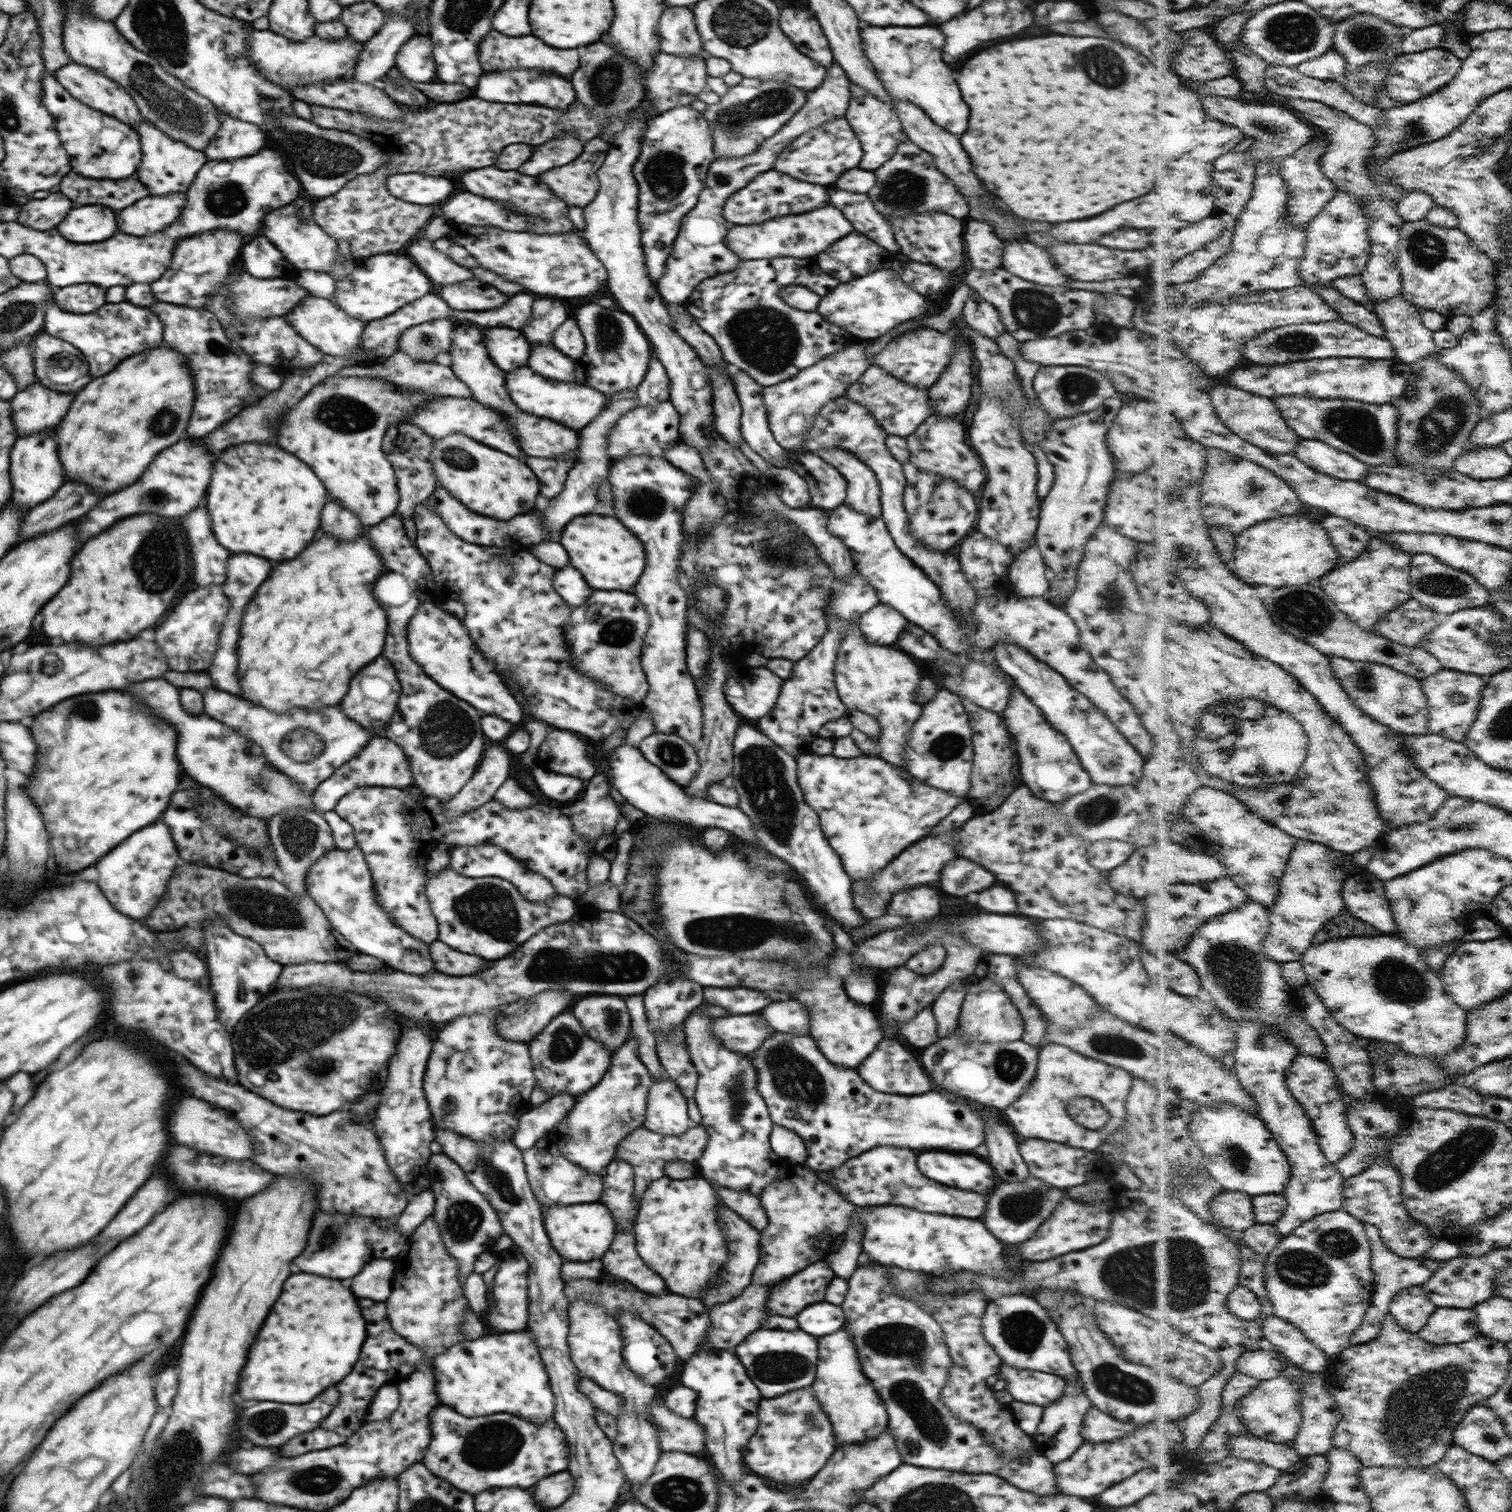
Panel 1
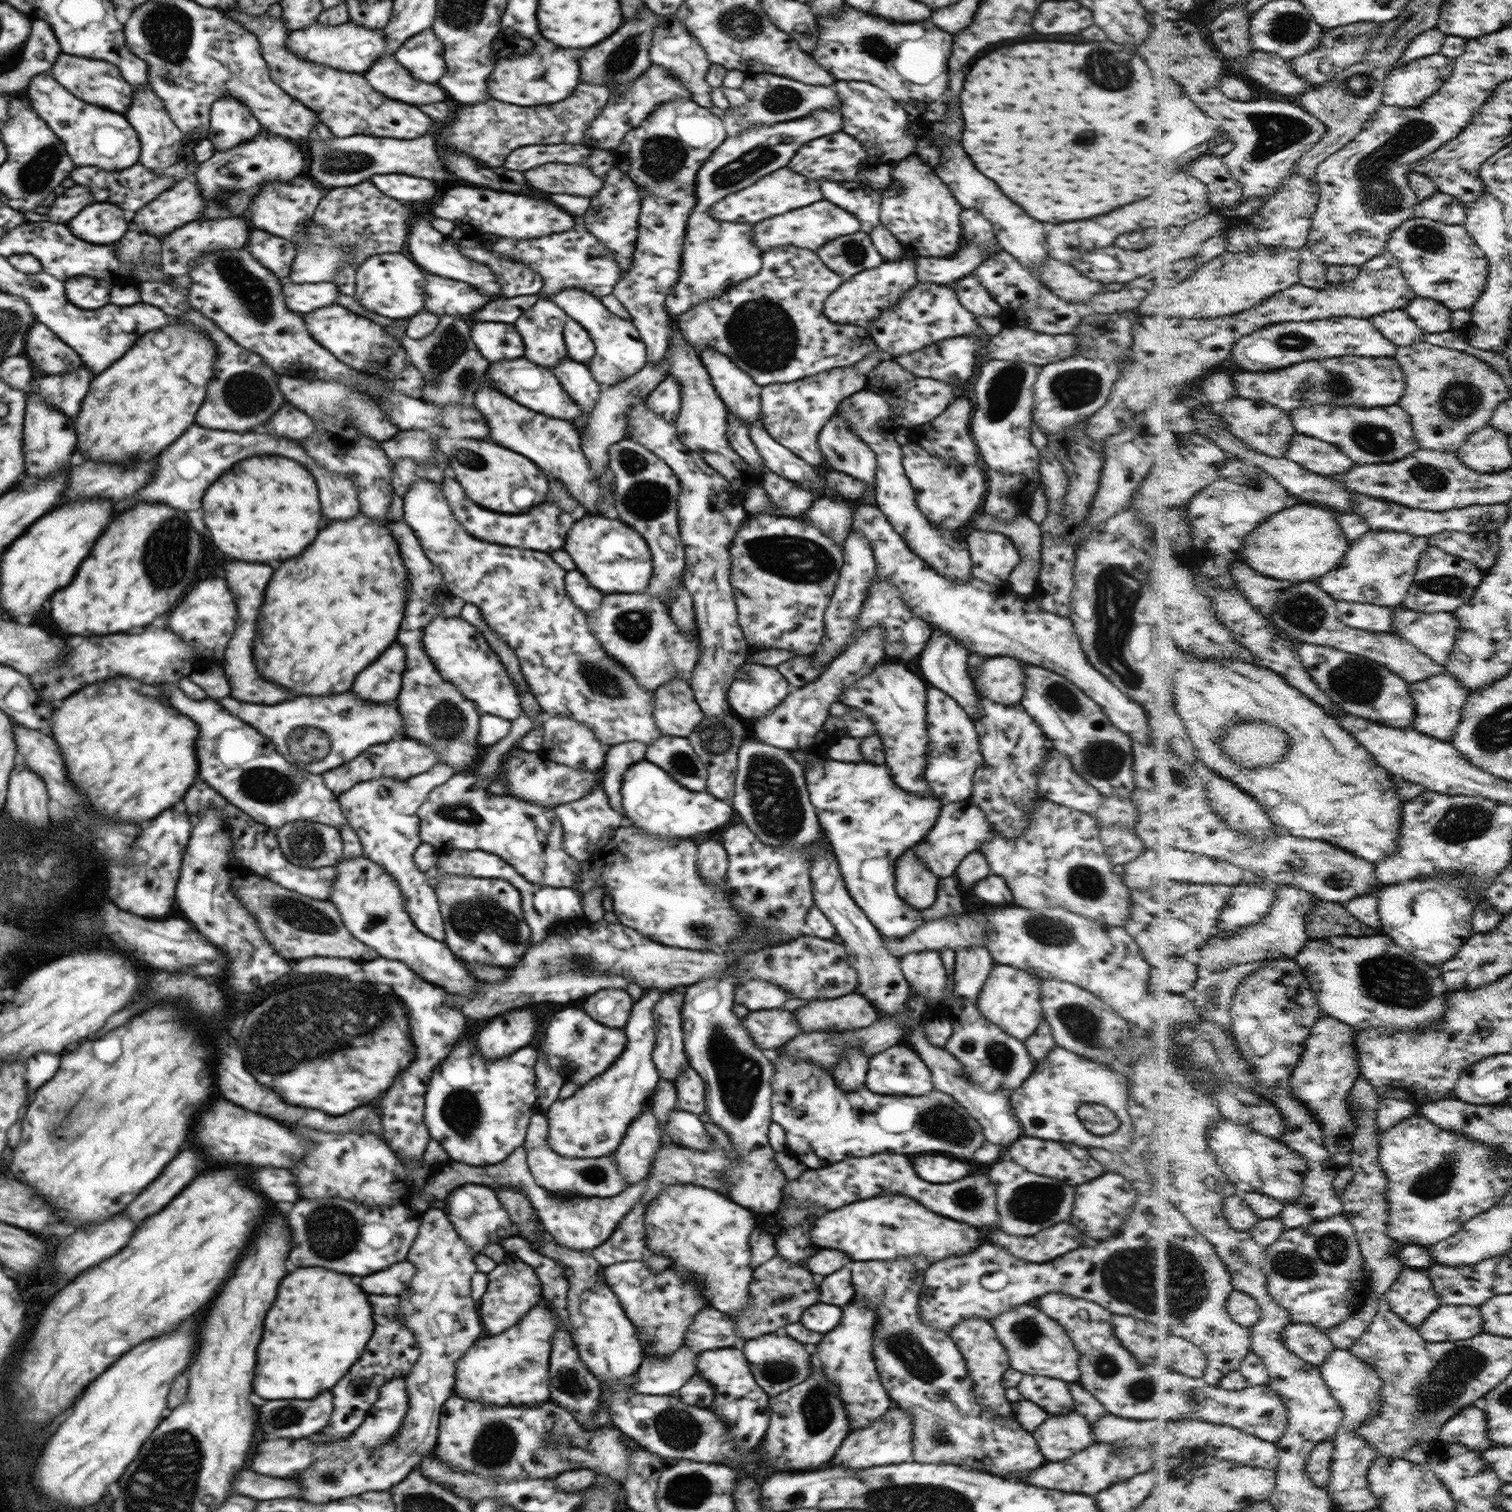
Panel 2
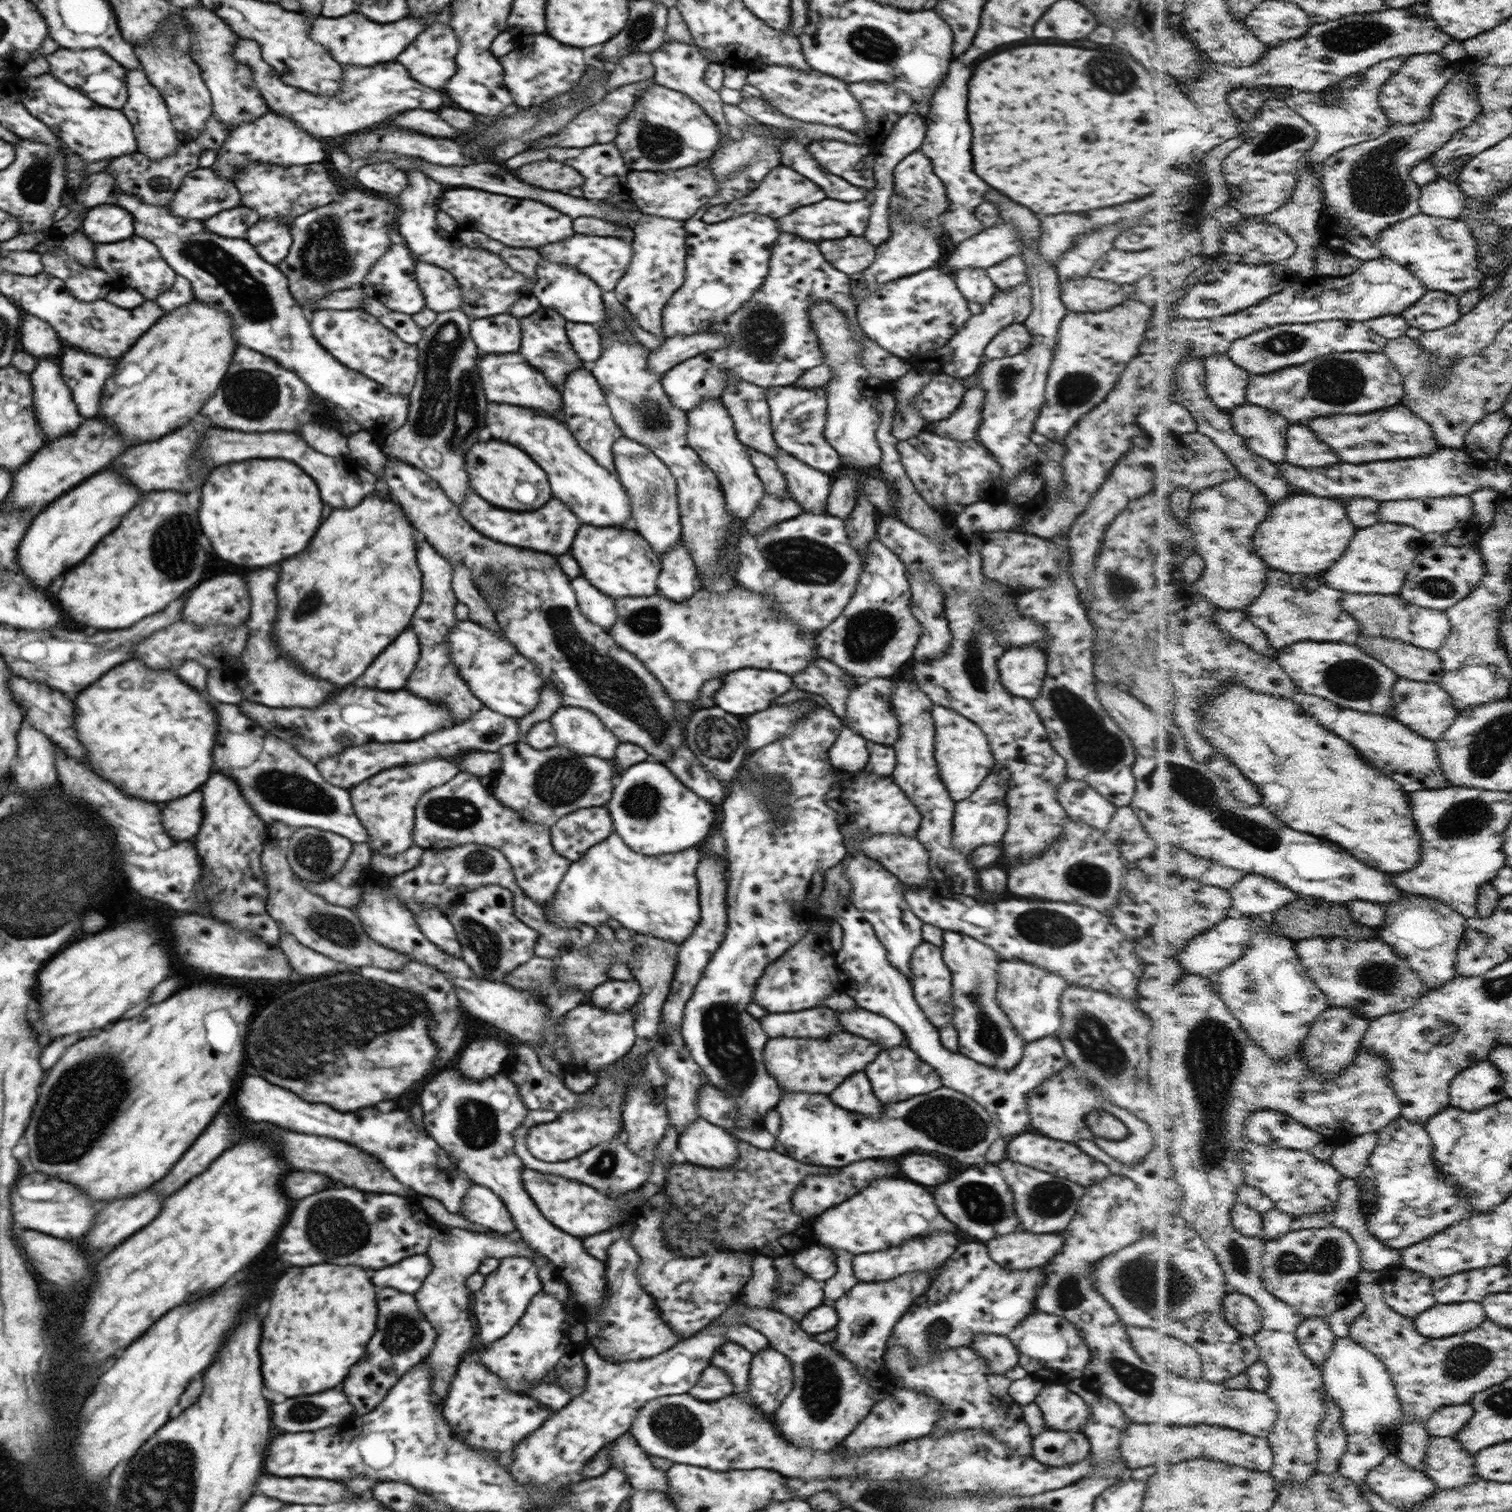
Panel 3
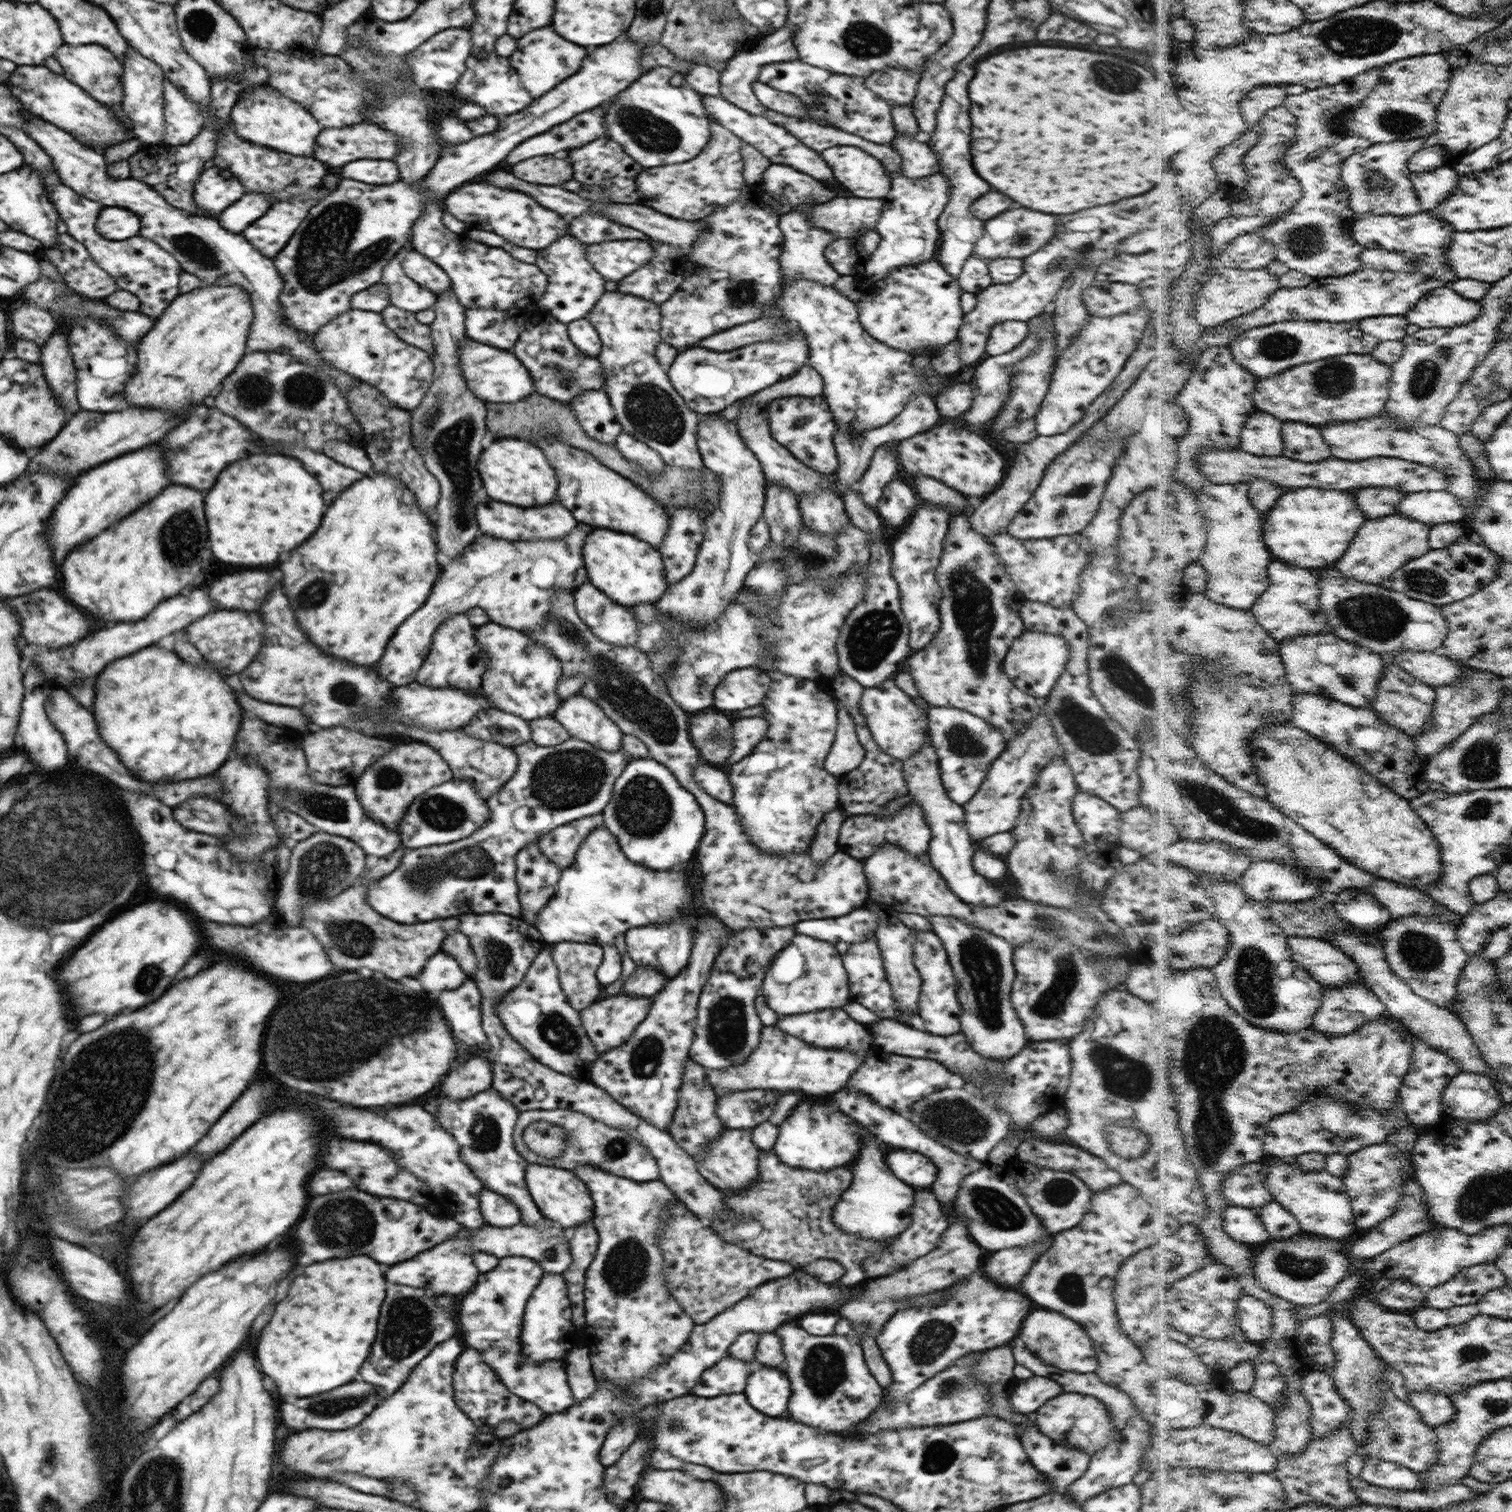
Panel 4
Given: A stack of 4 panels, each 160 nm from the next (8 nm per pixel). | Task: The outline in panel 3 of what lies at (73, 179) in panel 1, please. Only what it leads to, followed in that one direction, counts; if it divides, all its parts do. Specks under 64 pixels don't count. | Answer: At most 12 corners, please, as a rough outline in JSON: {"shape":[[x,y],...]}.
{"shape":[[212,115],[196,140],[152,161],[136,152],[112,159],[114,192],[164,206],[206,150],[228,129]]}

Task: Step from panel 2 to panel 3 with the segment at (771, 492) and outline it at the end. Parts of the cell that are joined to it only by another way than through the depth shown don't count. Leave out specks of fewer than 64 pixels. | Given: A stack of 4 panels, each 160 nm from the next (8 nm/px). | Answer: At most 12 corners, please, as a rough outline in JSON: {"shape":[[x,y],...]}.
{"shape":[[765,492],[744,528],[757,535],[794,518],[802,506],[789,492],[781,499]]}

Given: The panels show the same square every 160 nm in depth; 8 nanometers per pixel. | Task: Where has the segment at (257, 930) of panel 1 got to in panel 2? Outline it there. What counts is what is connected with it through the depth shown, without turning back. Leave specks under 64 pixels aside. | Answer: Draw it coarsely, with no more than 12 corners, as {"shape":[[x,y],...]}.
{"shape":[[266,877],[229,886],[275,953],[364,964],[352,936],[330,900]]}

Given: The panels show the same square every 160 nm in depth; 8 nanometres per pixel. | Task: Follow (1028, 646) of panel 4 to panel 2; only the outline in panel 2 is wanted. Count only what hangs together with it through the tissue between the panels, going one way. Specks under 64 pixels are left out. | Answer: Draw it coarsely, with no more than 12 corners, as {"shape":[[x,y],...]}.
{"shape":[[1013,656],[978,666],[975,688],[994,703],[1018,704],[1024,665]]}

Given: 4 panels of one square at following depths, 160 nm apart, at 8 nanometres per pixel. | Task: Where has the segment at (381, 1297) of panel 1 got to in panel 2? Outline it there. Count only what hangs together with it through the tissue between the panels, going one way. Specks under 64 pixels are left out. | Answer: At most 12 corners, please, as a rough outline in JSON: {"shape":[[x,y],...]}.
{"shape":[[408,1262],[360,1280],[368,1294],[396,1296],[408,1288]]}

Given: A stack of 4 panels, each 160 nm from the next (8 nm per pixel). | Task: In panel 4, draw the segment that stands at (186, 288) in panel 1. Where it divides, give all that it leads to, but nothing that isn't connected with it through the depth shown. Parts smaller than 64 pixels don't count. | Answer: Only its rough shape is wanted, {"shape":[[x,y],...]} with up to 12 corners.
{"shape":[[246,194],[218,214],[221,227],[242,233],[264,216],[270,202]]}

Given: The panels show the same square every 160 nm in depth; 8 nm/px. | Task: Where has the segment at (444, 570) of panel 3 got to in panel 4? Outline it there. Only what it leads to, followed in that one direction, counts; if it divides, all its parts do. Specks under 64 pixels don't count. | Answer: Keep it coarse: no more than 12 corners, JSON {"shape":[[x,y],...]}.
{"shape":[[466,616],[442,621],[416,682],[477,694],[488,670]]}

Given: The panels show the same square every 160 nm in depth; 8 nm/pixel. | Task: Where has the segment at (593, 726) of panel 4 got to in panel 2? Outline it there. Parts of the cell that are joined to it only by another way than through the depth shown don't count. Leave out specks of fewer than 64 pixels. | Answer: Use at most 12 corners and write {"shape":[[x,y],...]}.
{"shape":[[570,717],[543,722],[547,760],[597,772],[608,746]]}

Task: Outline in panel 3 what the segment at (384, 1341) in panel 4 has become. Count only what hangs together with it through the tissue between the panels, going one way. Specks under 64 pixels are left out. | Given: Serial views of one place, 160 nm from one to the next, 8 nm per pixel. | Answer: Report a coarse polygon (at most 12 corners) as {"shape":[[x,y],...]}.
{"shape":[[376,1290],[376,1334],[342,1392],[372,1412],[437,1337],[412,1294]]}

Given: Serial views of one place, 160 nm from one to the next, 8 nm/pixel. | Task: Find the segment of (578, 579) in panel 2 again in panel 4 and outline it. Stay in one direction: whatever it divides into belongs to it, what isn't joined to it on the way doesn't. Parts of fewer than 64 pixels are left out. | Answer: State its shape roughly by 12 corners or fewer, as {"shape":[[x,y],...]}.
{"shape":[[589,580],[576,613],[595,637],[637,648],[638,622]]}

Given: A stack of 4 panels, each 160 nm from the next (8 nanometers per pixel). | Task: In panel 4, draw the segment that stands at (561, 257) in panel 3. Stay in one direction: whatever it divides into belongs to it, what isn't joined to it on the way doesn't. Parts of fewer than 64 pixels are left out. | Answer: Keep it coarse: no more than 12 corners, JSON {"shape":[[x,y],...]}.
{"shape":[[649,241],[584,244],[604,280],[618,282],[654,258]]}

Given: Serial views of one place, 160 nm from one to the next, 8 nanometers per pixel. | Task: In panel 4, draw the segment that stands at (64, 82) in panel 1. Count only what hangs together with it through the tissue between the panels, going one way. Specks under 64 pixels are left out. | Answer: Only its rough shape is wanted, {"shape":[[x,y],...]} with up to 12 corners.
{"shape":[[59,46],[64,78],[121,104],[123,66],[105,46]]}

